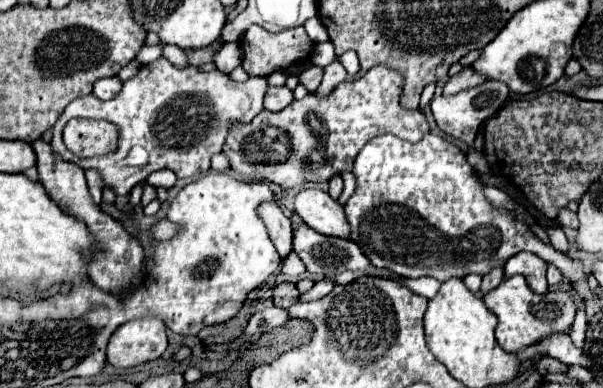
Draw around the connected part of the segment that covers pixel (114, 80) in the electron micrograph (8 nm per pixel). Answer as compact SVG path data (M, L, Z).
M106 77L94 83L94 95L98 99L112 99L116 97L116 93L120 93L120 89L122 89L122 81L118 77Z

